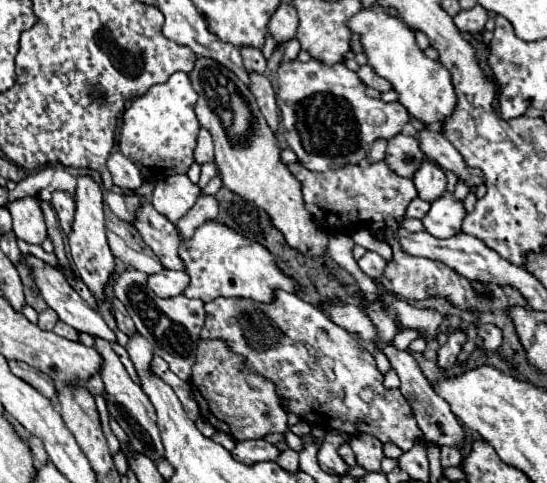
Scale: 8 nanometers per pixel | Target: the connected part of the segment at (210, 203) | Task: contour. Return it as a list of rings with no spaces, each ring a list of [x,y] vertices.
[[[208,195],[208,197],[198,197],[196,205],[176,223],[178,227],[178,233],[182,237],[192,237],[192,233],[204,223],[204,221],[210,221],[218,215],[218,201]]]

